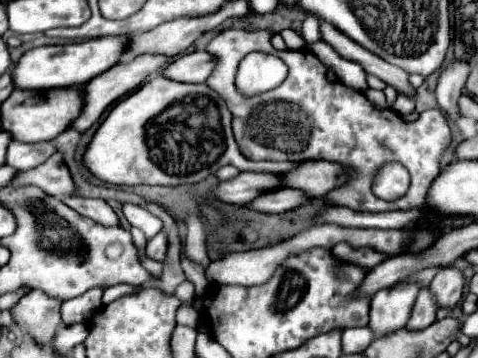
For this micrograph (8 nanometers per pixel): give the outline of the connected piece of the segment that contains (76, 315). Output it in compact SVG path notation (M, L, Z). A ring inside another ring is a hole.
M95 288L79 298L63 302L61 304L63 324L69 326L69 324L77 324L77 322L89 322L91 314L95 314L95 310L99 310L99 306L103 306L101 296L103 296L103 288Z

